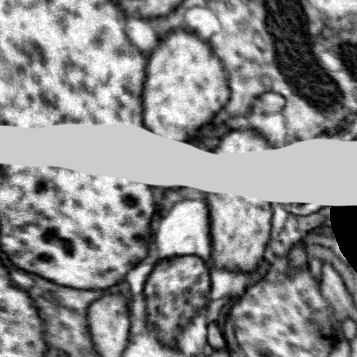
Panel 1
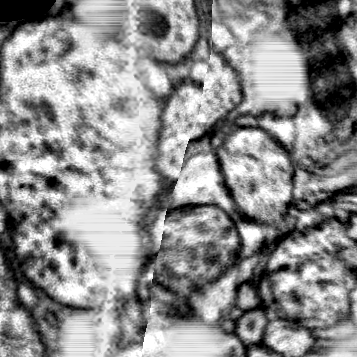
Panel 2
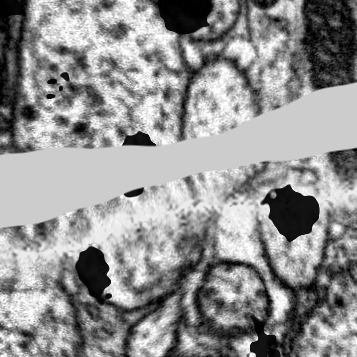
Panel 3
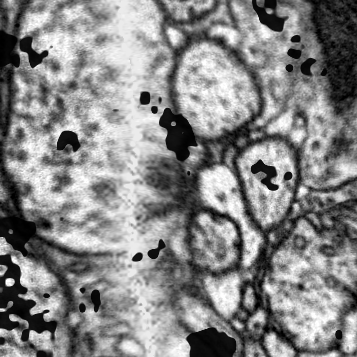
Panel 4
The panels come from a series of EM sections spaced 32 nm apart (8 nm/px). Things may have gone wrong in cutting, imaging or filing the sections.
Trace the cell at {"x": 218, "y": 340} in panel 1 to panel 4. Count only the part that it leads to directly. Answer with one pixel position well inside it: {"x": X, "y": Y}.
{"x": 249, "y": 301}

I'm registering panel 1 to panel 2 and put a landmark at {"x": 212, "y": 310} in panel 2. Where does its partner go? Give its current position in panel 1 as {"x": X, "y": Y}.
{"x": 190, "y": 343}

